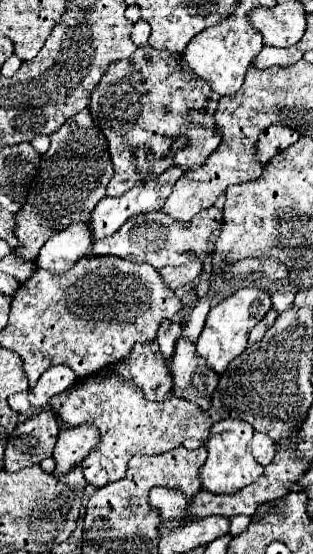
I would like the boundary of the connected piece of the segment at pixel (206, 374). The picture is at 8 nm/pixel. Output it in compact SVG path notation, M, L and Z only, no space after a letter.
M179 338L169 372L173 376L173 394L193 400L199 408L209 408L219 374L207 366L205 358L197 356L191 340Z

